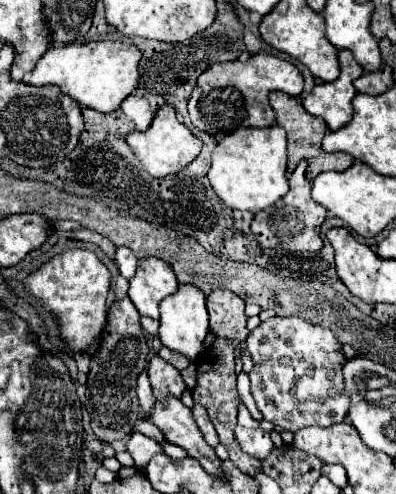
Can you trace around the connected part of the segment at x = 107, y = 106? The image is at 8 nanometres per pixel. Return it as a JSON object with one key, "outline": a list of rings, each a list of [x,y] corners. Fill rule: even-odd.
{"outline":[[[90,41],[90,43],[68,43],[52,47],[36,63],[28,77],[30,85],[58,85],[62,93],[76,99],[82,107],[96,109],[100,113],[112,113],[138,85],[138,63],[142,53],[132,43],[120,41]]]}

